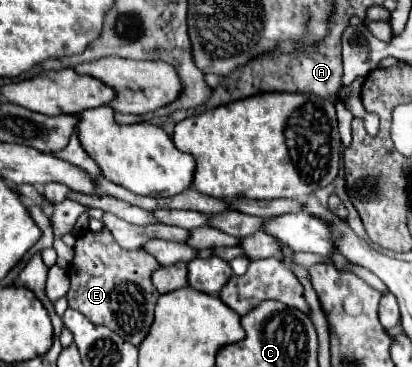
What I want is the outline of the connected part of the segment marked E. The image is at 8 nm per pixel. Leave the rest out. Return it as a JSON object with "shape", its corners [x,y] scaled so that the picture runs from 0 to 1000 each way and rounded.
{"shape":[[[248,621],[243,632],[214,627],[184,643],[180,708],[165,730],[170,752],[170,790],[160,801],[165,834],[199,850],[209,866],[223,872],[223,883],[252,883],[291,905],[301,926],[335,943],[359,910],[359,894],[374,872],[374,834],[388,801],[369,779],[364,747],[383,725],[388,725],[383,708],[345,676],[335,681],[291,676],[277,643],[262,632],[262,621]]]}

